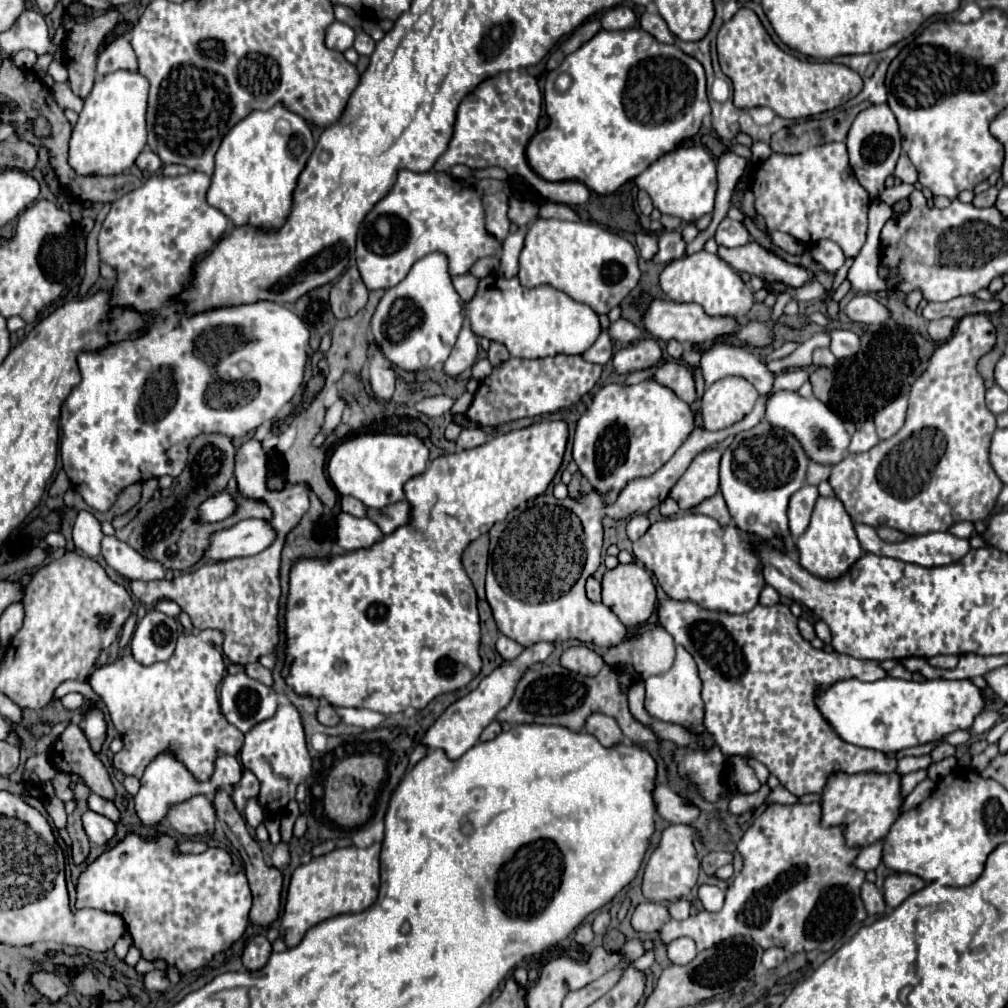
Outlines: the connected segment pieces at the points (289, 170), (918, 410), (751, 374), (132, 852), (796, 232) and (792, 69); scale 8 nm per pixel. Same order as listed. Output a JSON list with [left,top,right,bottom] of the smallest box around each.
[[208,104,314,232],[830,314,1004,536],[700,340,774,394],[76,834,252,972],[752,142,870,258],[718,8,862,120]]

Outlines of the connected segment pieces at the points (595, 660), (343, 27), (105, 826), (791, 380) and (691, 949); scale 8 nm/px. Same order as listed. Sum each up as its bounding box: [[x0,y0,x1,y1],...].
[[560,646,604,676],[326,22,356,50],[82,810,116,846],[773,370,808,392],[668,938,698,964]]

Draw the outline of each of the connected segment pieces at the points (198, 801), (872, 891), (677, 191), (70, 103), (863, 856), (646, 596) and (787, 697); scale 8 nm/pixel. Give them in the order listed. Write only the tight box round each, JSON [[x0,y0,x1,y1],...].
[[168,796,216,836],[862,882,886,916],[636,146,716,222],[52,82,84,112],[854,838,884,872],[602,564,656,628],[658,600,896,796]]

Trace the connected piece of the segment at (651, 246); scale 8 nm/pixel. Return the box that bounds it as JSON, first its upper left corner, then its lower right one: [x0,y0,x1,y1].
[636,232,658,260]

